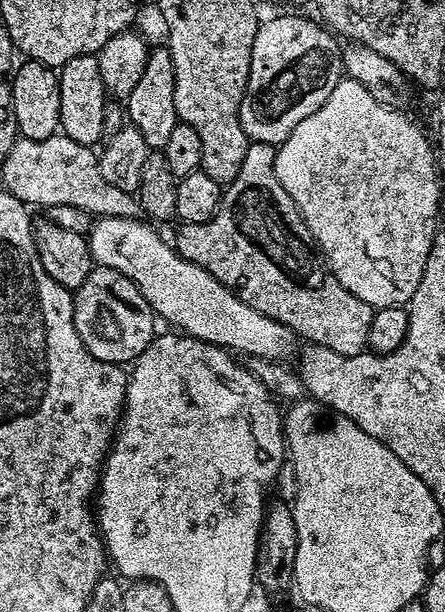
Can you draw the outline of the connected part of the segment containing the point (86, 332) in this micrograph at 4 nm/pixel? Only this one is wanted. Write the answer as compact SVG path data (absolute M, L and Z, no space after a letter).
M94 266L87 274L87 282L73 292L73 321L75 330L86 350L108 364L132 365L147 350L155 335L155 313L139 294L139 286L119 270Z

